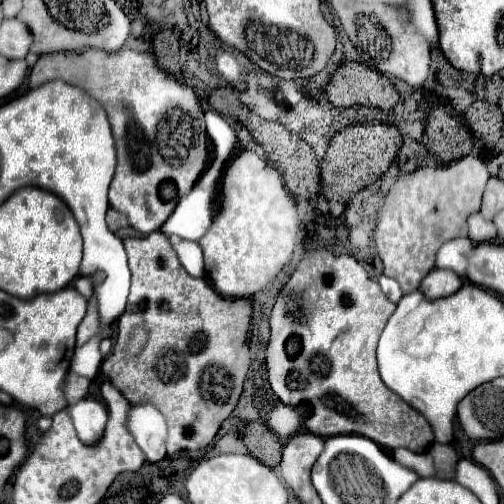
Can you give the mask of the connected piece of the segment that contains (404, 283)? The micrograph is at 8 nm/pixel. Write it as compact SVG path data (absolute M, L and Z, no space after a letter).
M466 156L446 168L418 168L408 176L396 178L378 216L376 248L384 262L384 274L394 278L400 284L404 294L414 292L418 288L418 282L434 268L434 256L444 242L466 236L466 218L480 210L482 192L488 178L490 176L488 176L486 164L474 156Z

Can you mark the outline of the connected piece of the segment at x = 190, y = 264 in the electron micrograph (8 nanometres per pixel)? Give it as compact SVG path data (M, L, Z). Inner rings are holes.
M178 236L170 238L170 244L180 260L180 264L192 274L192 276L204 276L204 262L202 262L202 248L198 242L188 242Z

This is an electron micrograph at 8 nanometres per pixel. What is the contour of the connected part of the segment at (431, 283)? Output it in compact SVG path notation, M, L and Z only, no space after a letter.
M434 268L422 282L420 288L422 294L430 300L436 298L446 298L450 294L456 294L458 288L462 288L462 280L458 274L454 274L452 270L438 270Z

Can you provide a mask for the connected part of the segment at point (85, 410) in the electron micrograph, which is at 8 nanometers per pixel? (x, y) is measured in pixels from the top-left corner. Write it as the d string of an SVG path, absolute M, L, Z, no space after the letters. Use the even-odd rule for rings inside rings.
M84 398L84 400L68 406L68 410L70 410L72 424L78 432L78 438L82 442L86 442L86 446L102 440L102 434L104 434L106 422L108 422L108 410L102 402Z

